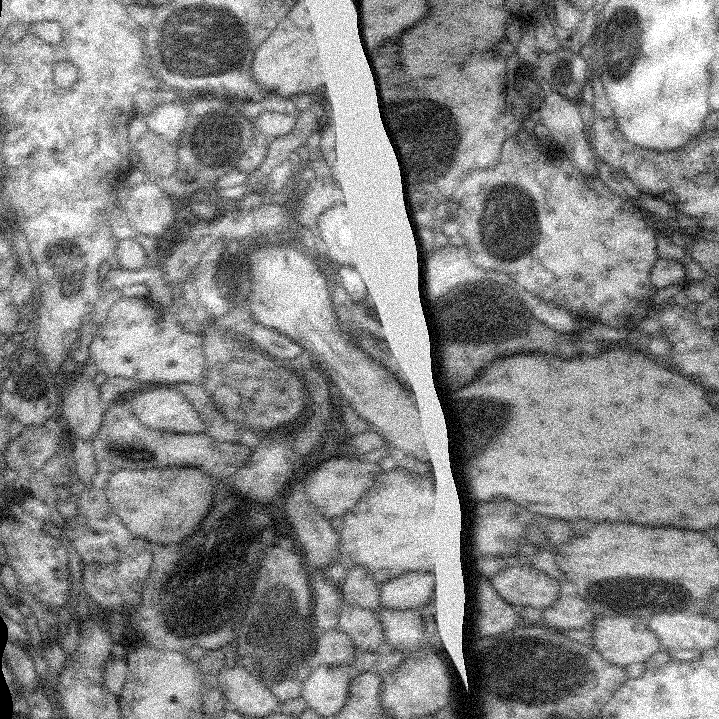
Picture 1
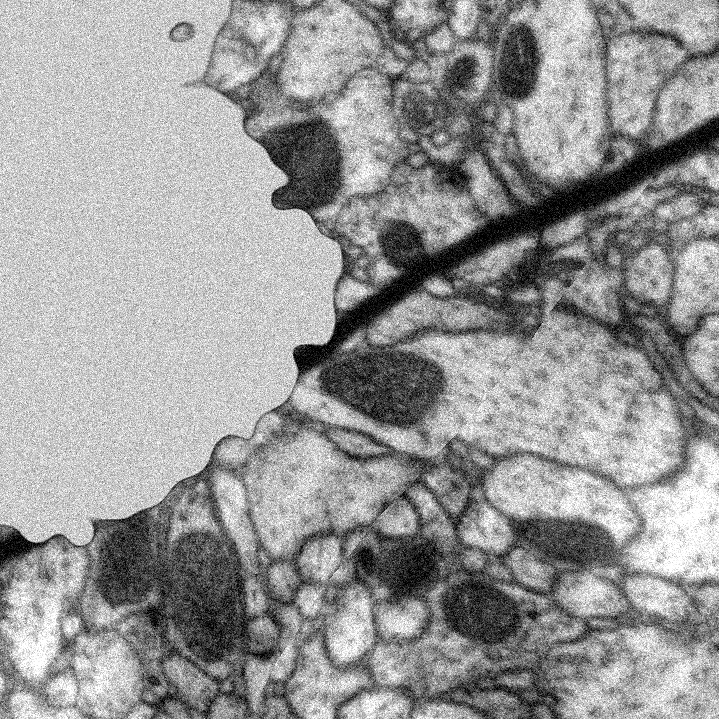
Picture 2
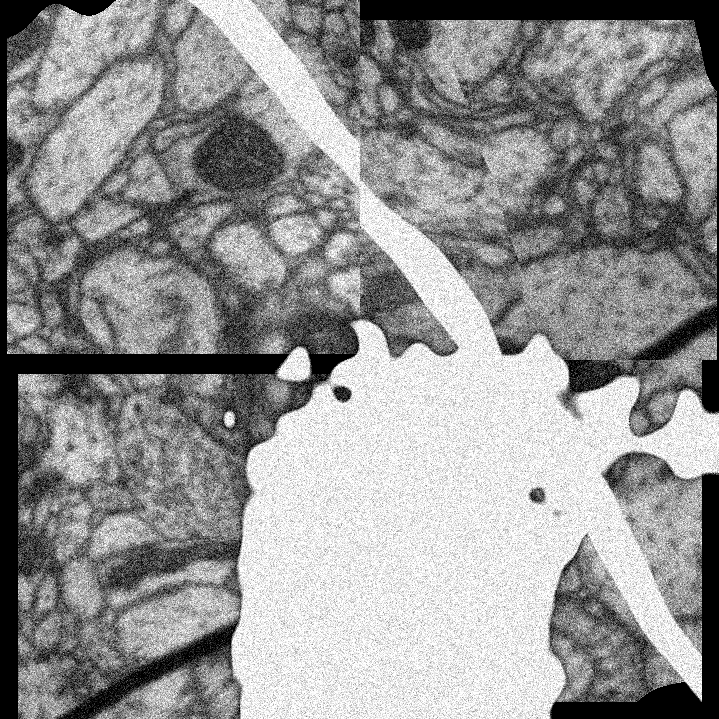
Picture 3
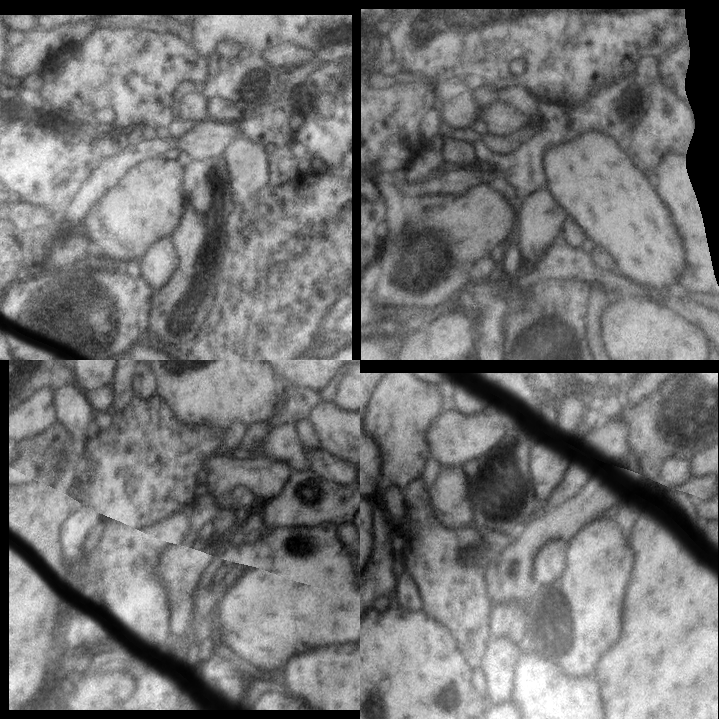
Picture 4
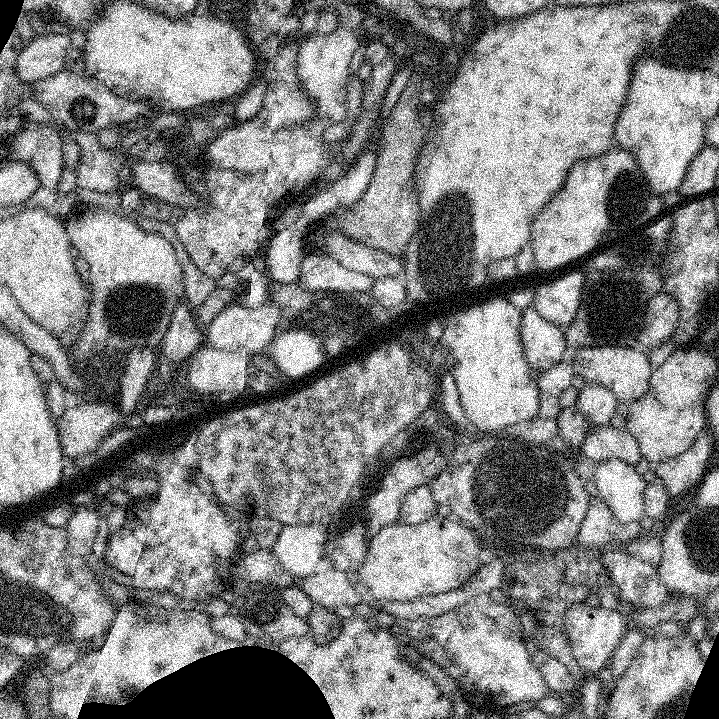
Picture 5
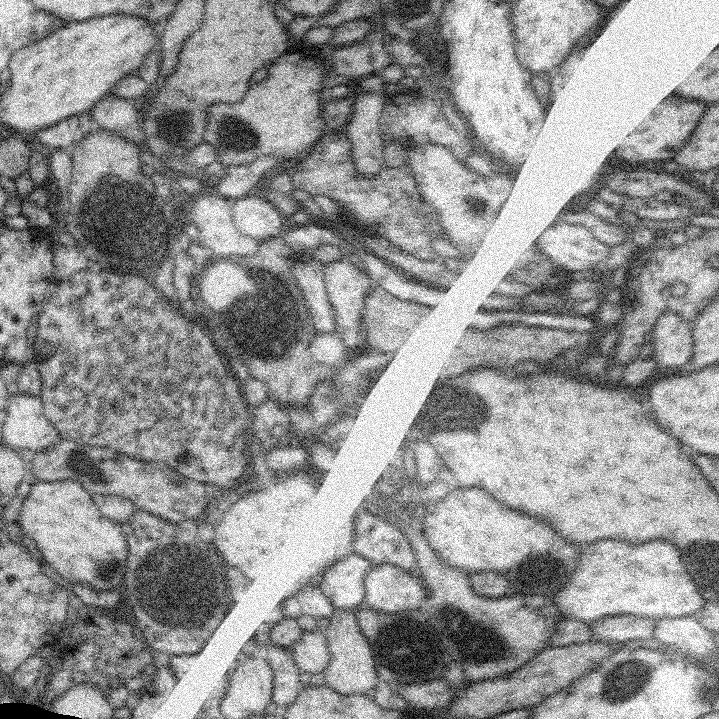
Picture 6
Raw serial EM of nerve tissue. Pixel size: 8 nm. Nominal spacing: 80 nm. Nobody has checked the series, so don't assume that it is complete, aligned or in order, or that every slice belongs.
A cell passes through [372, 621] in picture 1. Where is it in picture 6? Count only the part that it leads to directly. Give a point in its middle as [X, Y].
[312, 654]

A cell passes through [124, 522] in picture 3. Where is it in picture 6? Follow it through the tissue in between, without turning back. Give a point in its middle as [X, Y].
[26, 428]

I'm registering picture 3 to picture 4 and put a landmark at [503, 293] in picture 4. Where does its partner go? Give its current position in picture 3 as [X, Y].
[191, 215]

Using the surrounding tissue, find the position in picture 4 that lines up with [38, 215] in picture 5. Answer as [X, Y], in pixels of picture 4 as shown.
[313, 377]

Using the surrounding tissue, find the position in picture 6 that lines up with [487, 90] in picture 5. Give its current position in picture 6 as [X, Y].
[579, 409]

